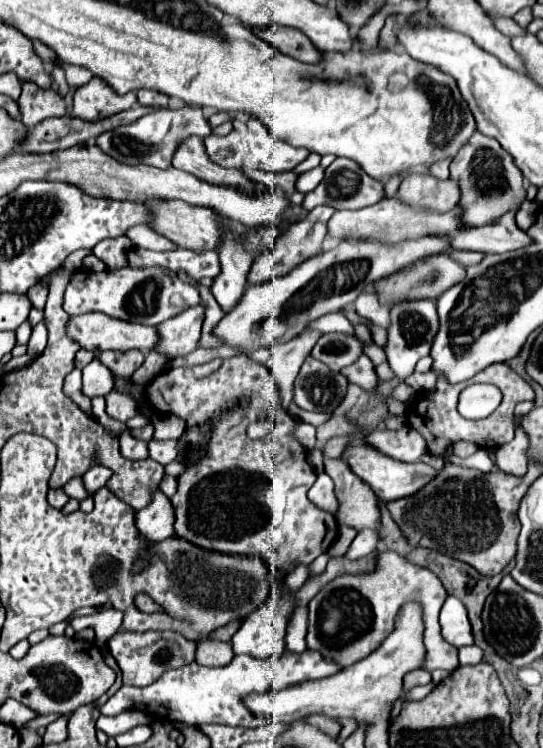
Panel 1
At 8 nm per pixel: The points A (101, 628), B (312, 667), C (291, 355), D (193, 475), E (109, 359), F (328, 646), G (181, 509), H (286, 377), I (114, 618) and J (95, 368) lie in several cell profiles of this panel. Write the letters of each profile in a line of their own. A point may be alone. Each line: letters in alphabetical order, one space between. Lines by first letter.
A I
B
C H
D G
E
F
J

